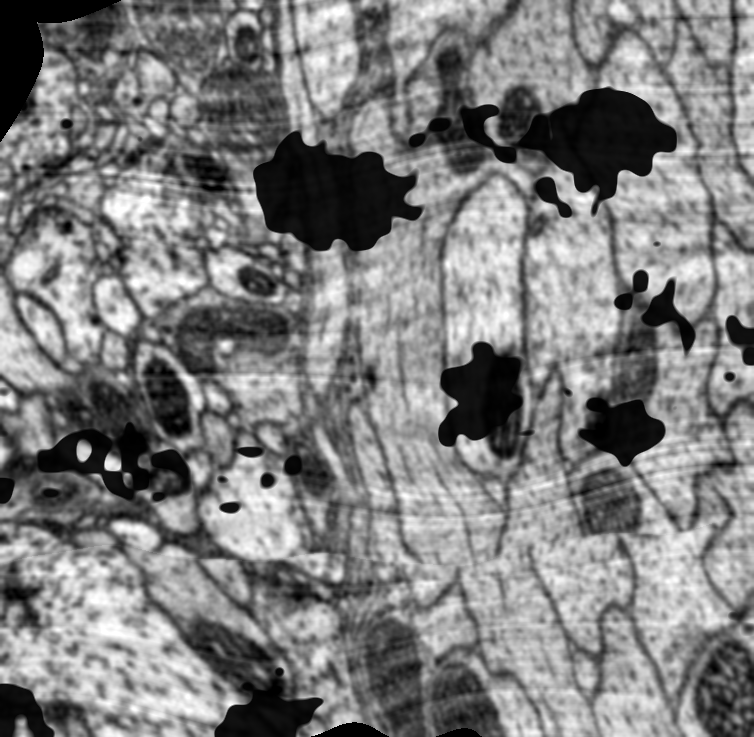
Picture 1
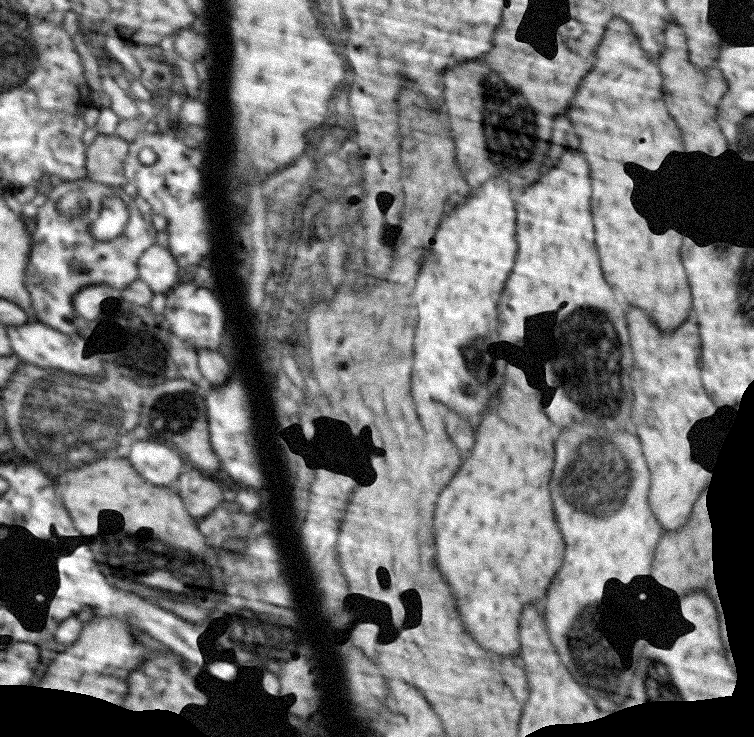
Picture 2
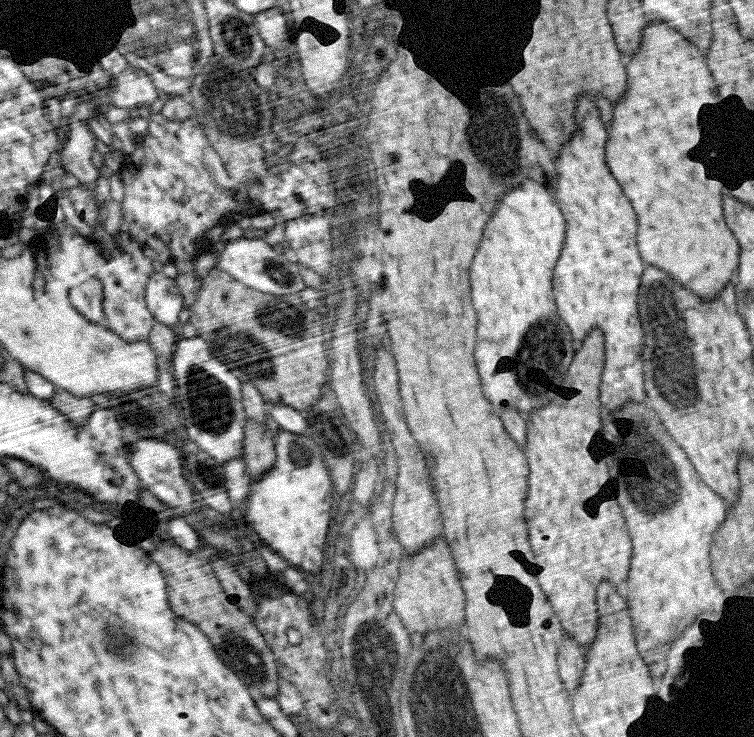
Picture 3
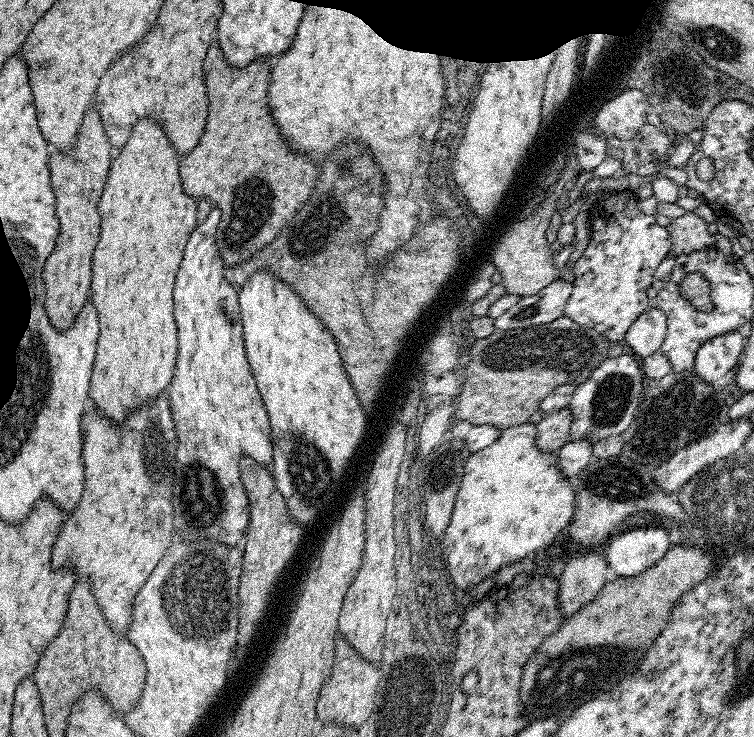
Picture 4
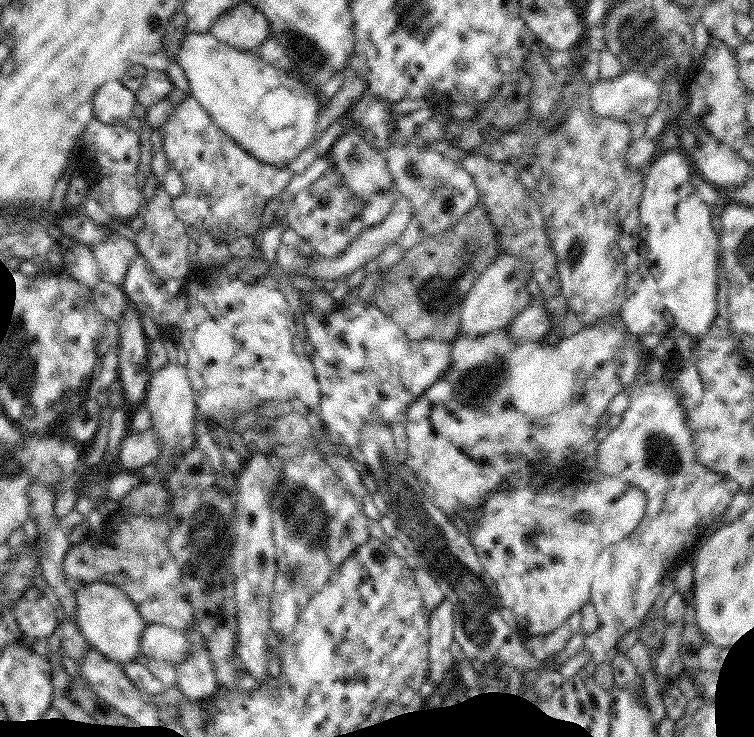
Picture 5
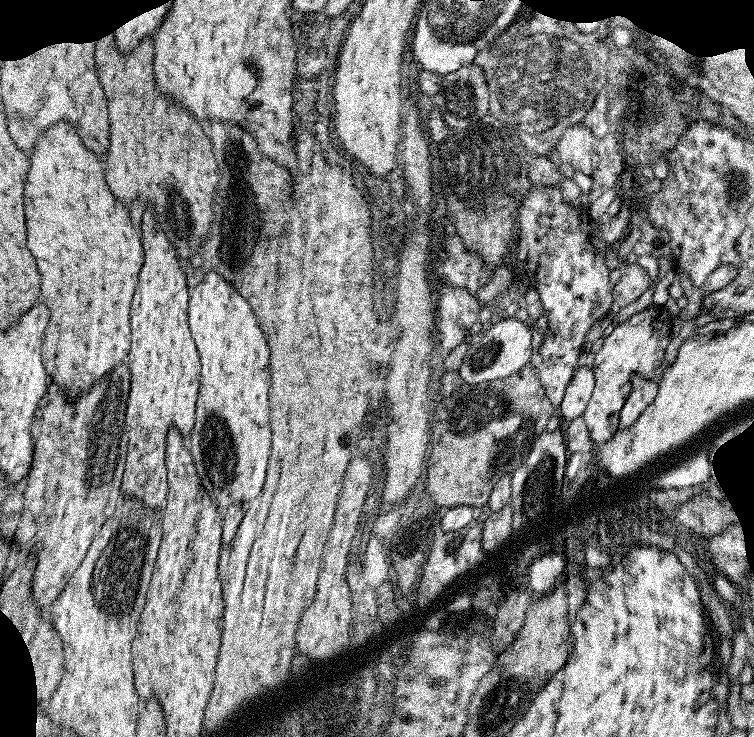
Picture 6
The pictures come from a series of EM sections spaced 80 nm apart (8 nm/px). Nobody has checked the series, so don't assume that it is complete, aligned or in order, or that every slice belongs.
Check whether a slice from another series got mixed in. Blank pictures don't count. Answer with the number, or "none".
5

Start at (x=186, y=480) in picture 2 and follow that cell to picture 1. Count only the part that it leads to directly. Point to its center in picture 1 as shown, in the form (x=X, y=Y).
(x=224, y=567)

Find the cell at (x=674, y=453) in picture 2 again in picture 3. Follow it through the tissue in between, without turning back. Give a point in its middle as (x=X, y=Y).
(x=698, y=376)

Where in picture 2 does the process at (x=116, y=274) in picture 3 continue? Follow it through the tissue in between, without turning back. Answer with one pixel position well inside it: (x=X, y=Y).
(x=63, y=259)

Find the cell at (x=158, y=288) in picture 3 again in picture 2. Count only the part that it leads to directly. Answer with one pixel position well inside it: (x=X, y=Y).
(x=156, y=267)

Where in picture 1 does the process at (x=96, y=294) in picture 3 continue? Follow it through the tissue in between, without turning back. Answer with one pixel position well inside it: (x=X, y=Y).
(x=47, y=331)

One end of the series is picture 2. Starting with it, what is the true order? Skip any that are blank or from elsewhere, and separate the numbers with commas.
2, 4, 1, 6, 3

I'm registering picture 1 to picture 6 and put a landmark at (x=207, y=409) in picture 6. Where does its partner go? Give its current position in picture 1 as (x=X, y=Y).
(x=511, y=330)

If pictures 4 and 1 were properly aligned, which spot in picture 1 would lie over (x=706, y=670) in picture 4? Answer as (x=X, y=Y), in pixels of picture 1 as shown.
(x=80, y=612)

